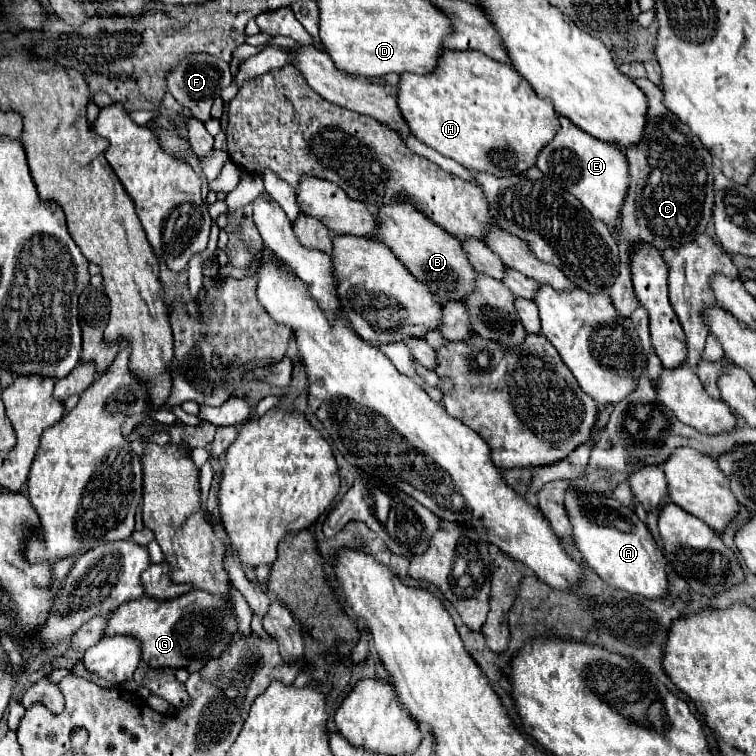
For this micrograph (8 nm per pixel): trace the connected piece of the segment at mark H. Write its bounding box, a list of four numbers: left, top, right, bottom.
[398,51,558,177]

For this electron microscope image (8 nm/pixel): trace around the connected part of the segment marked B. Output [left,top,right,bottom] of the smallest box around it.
[378,203,478,303]

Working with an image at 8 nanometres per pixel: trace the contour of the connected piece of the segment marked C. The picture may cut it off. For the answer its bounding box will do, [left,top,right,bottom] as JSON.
[610,87,714,315]

